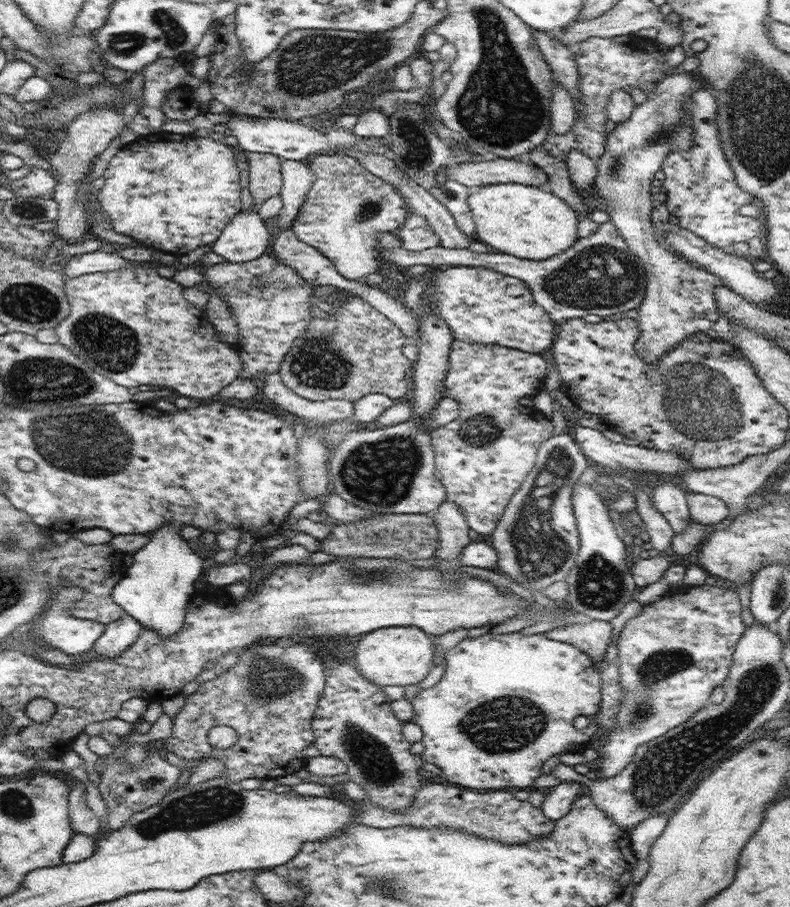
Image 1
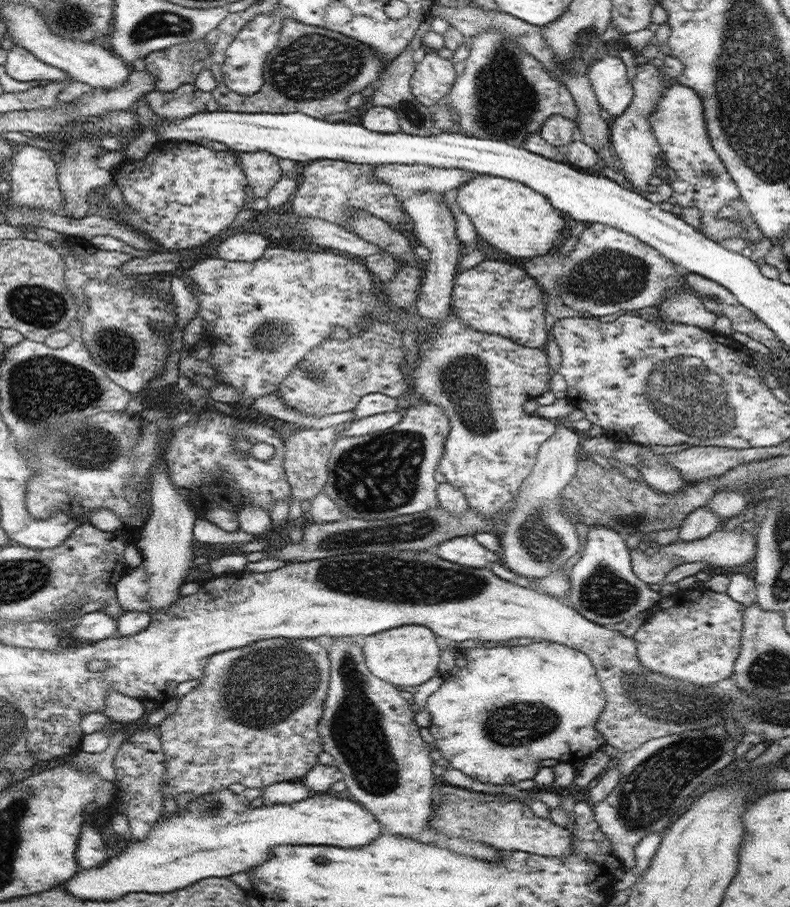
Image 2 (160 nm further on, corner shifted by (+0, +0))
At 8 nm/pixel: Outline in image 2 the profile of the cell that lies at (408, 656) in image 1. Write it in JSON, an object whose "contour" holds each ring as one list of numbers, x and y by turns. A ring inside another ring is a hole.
{"contour":[[419,624,391,628,360,639,366,668,374,676,397,687,418,686,439,673,442,641,430,630]]}

